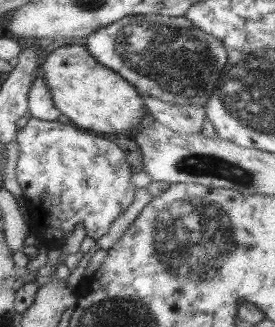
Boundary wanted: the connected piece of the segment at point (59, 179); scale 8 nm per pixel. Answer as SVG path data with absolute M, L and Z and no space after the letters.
M29 117L25 127L17 132L19 159L16 178L28 210L28 227L38 236L39 243L50 247L63 247L66 238L83 224L86 236L99 240L111 228L135 198L136 186L131 179L131 166L125 152L114 144L108 136L85 132L81 128L55 121L42 121Z

